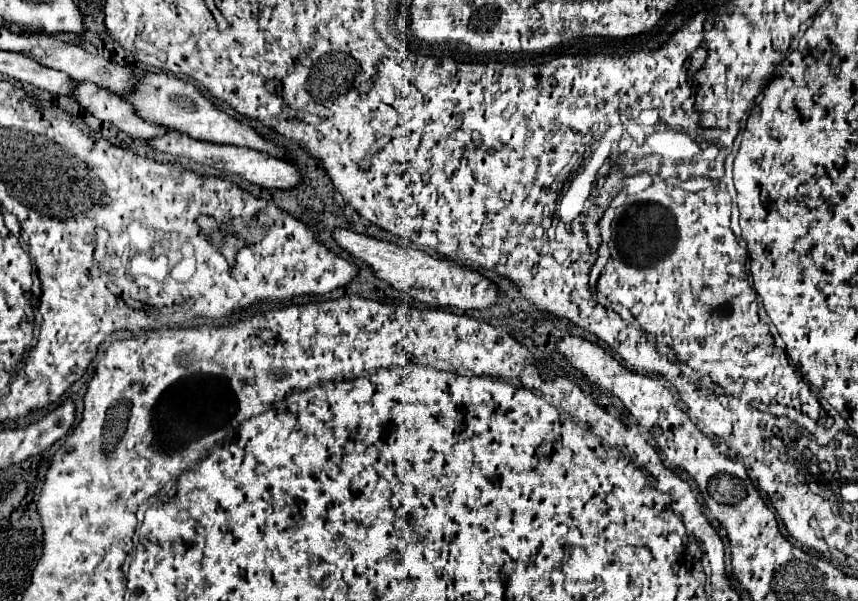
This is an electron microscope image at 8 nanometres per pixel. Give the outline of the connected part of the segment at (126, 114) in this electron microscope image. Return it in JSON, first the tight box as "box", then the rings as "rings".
{"box":[73,83,167,139],"rings":[[[81,83],[79,91],[73,95],[75,101],[79,101],[81,107],[85,107],[91,115],[95,115],[101,121],[113,123],[117,129],[131,137],[141,139],[155,139],[167,133],[165,125],[147,121],[137,115],[135,107],[127,103],[121,95],[111,93],[109,89],[103,89],[95,83]]]}

